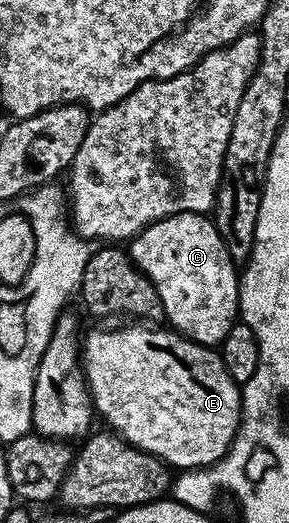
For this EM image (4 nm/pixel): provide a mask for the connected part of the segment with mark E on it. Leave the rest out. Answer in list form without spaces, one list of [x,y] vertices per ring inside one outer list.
[[[128,324],[121,330],[92,330],[83,335],[82,338],[82,365],[84,375],[88,380],[89,390],[92,393],[92,405],[95,413],[105,418],[107,425],[111,427],[120,437],[127,439],[132,446],[139,450],[145,450],[148,454],[158,456],[169,467],[177,471],[195,470],[197,468],[207,468],[213,462],[222,458],[225,452],[232,446],[232,441],[236,439],[237,432],[240,431],[240,416],[242,413],[242,390],[237,382],[226,372],[226,364],[220,358],[219,353],[211,346],[203,346],[197,342],[191,342],[183,334],[171,329],[155,330],[152,324]]]

